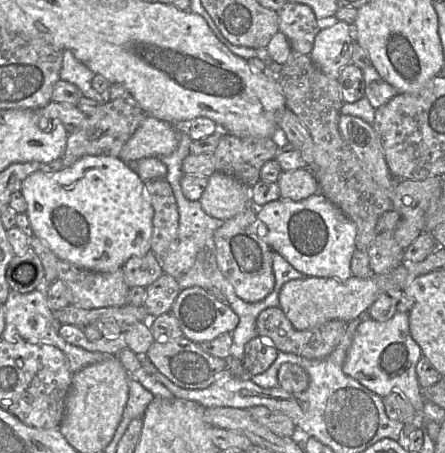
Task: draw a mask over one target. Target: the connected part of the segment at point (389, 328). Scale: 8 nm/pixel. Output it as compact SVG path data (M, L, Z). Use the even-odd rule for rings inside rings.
M401 312L388 321L380 322L372 318L362 321L347 351L342 370L380 397L392 392L403 394L415 412L424 418L424 399L416 373L416 365L422 356L420 346L409 332L408 313Z

